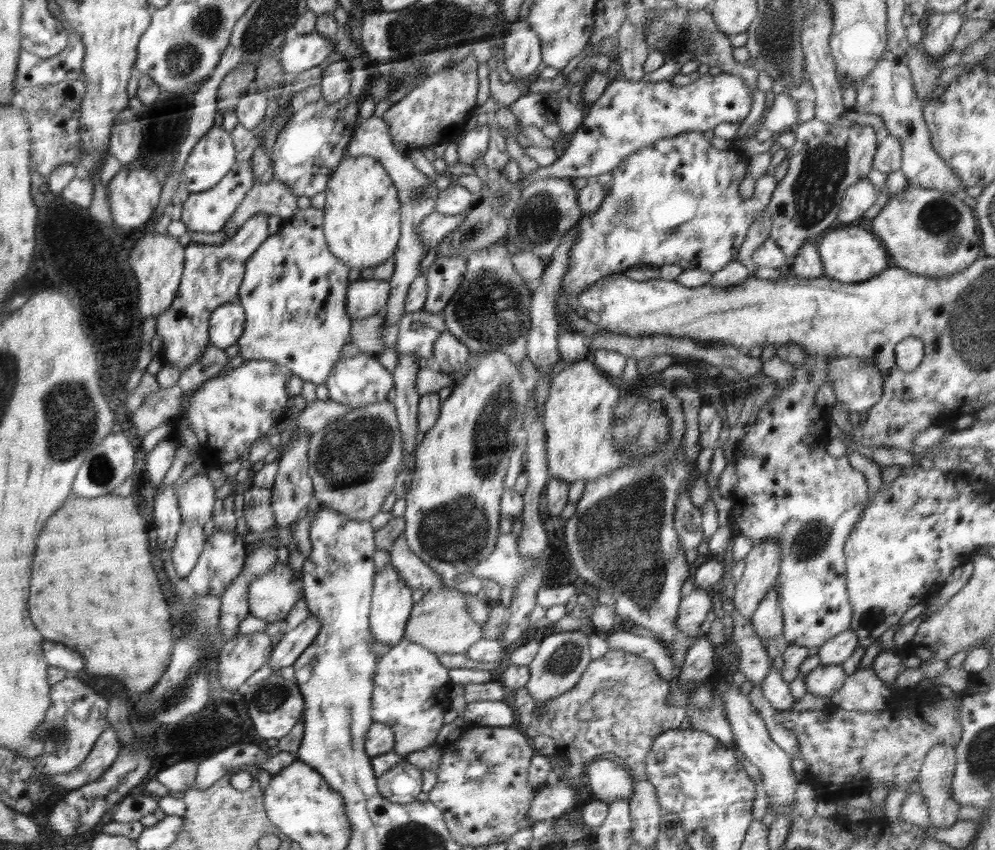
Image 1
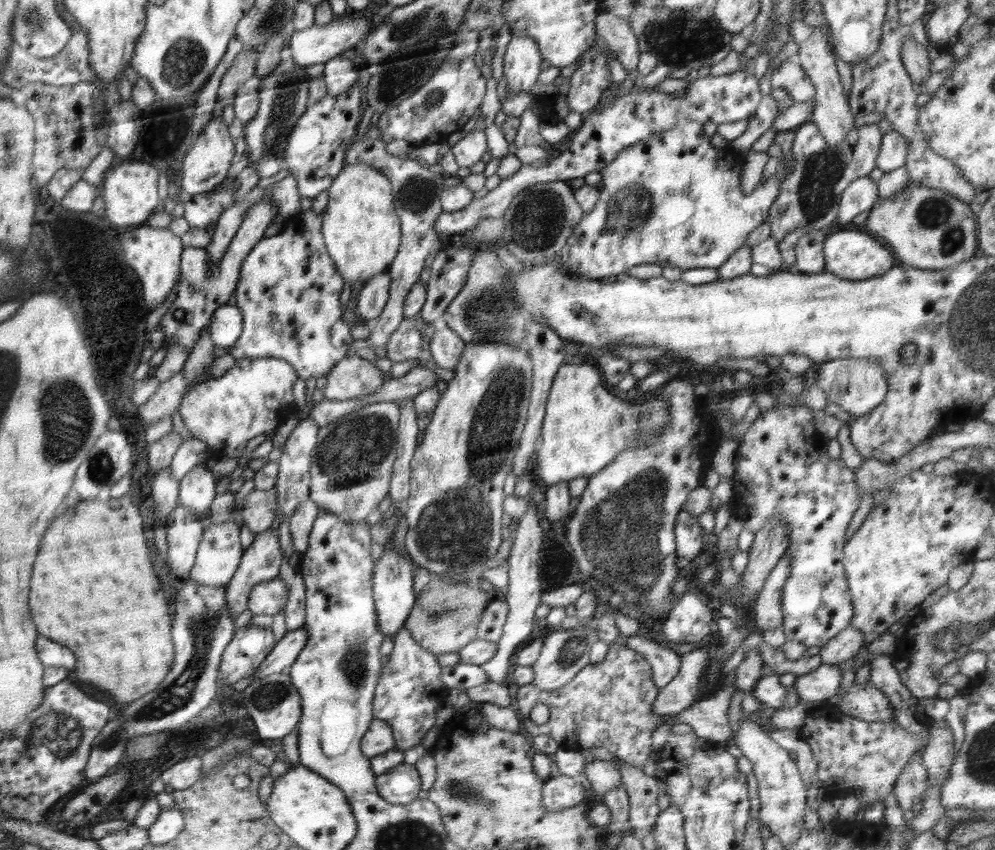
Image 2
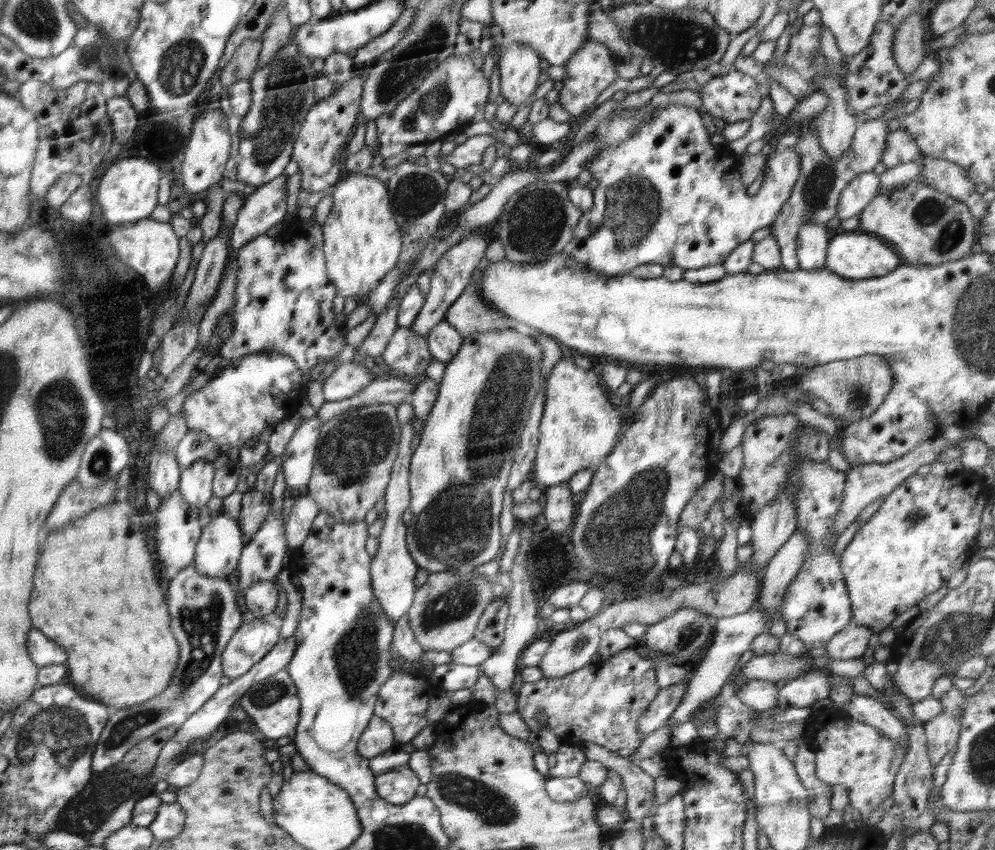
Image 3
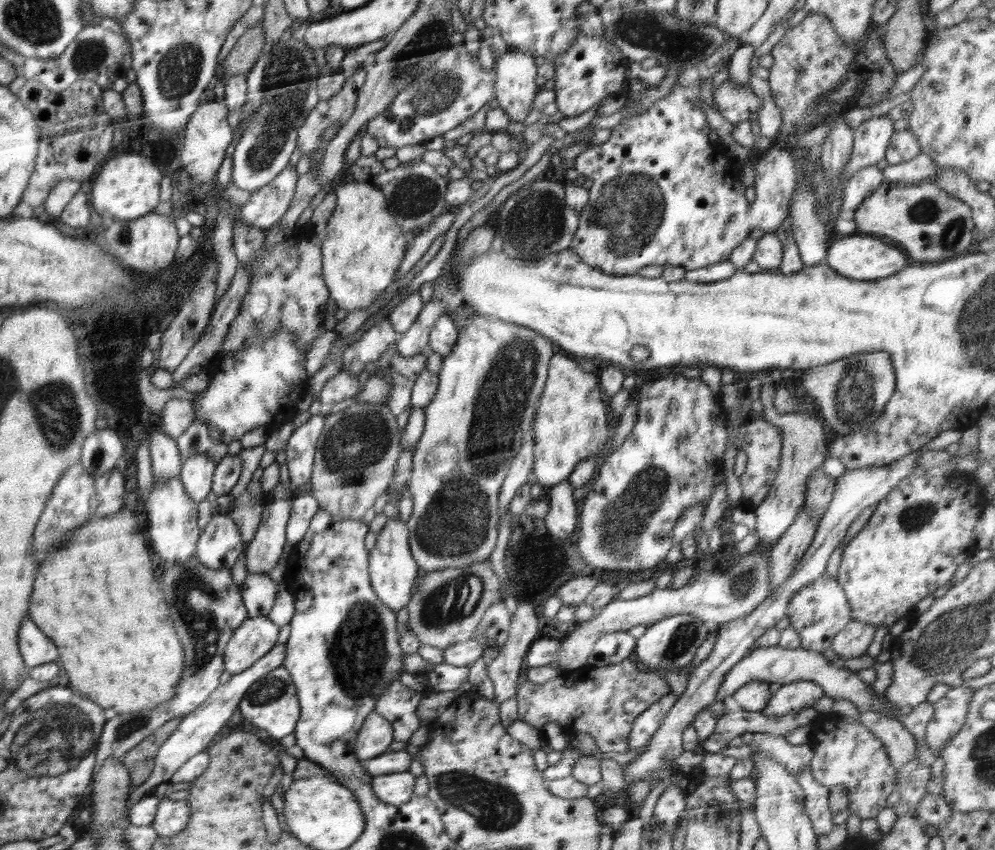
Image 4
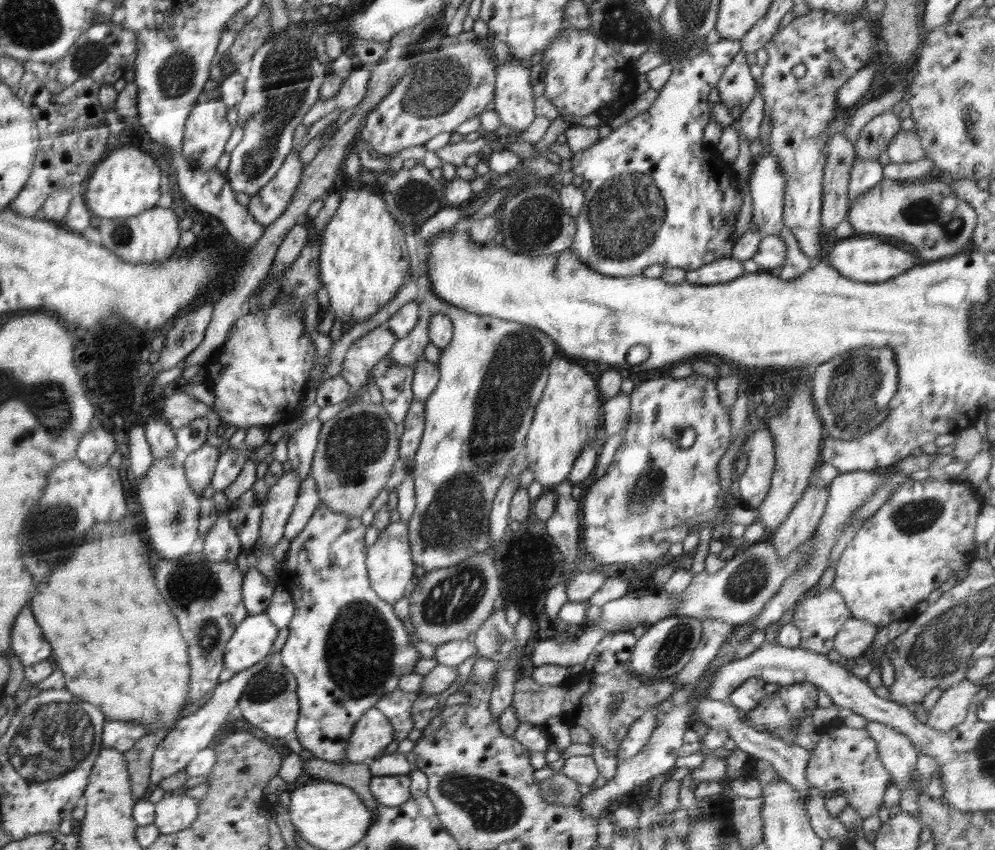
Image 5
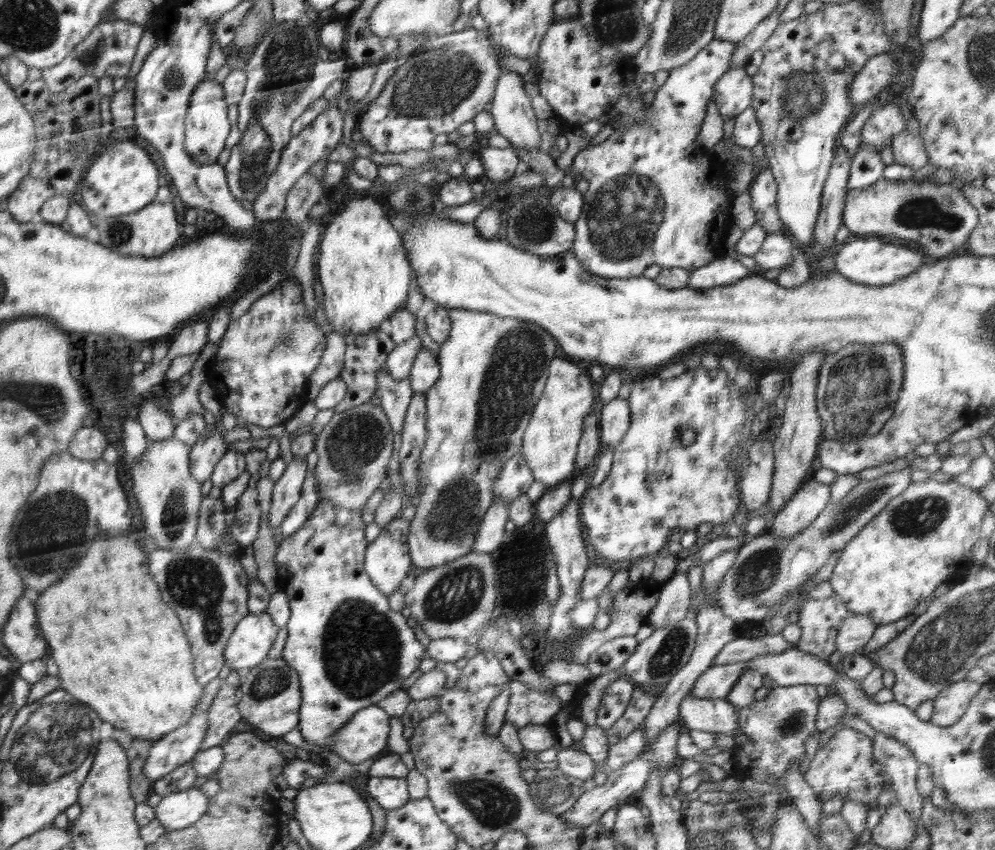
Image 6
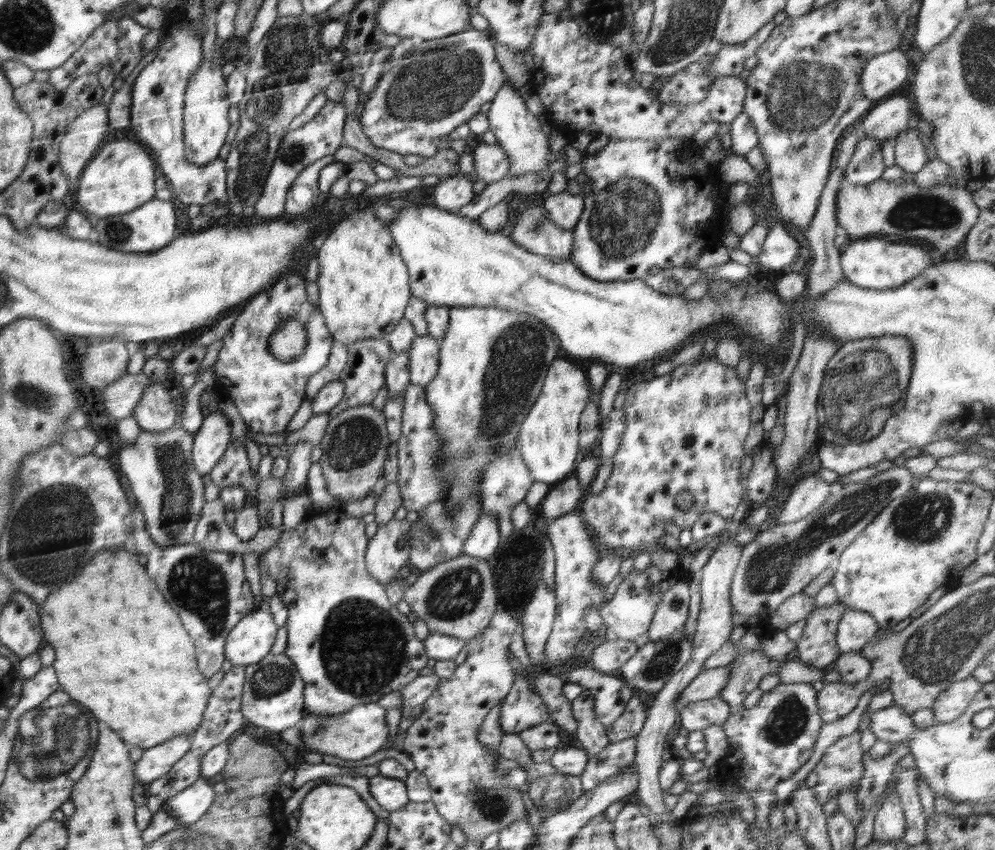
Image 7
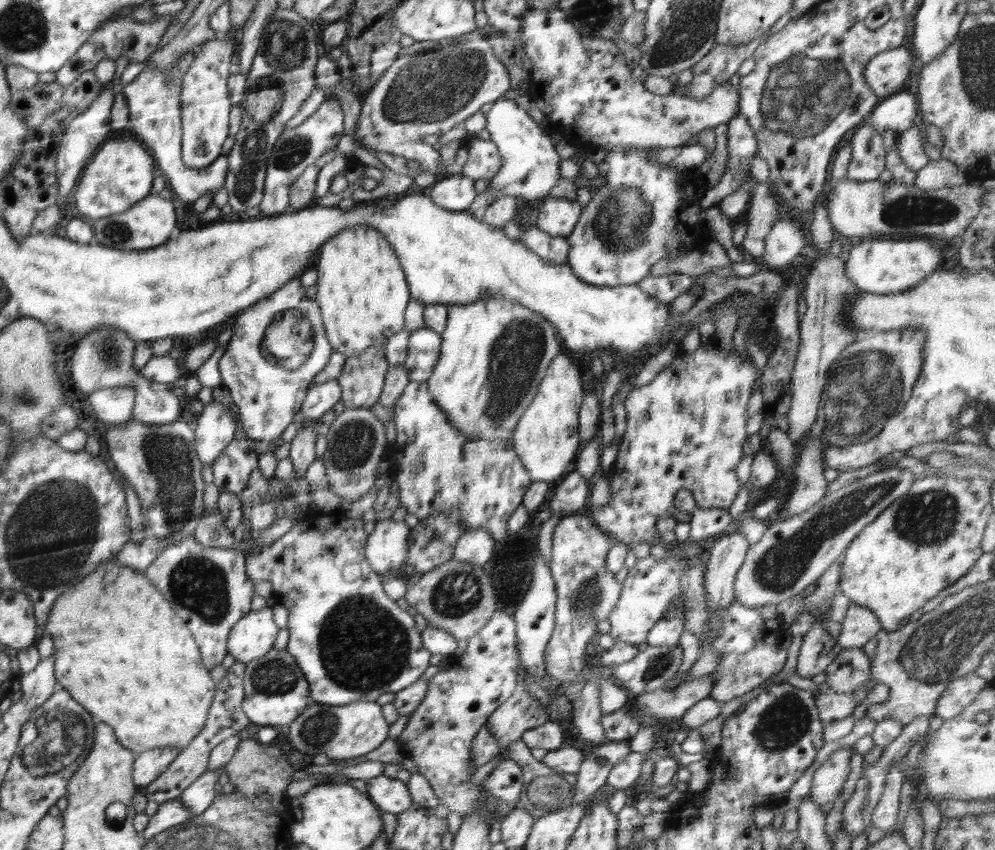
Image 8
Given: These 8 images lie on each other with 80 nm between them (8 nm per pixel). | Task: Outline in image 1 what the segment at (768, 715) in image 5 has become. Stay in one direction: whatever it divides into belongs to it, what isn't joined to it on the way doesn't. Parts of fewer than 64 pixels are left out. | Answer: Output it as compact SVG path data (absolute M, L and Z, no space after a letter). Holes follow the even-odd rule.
M818 665L806 678L806 693L832 701L836 692L844 685L848 676L842 665Z

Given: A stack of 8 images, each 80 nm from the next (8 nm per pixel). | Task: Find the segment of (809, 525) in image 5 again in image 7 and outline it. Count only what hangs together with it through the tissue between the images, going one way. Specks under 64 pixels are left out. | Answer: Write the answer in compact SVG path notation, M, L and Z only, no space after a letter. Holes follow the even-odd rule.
M818 472L802 478L793 486L792 493L784 503L778 525L796 523L797 520L807 517L810 512L819 509L831 493L831 484L819 477Z

